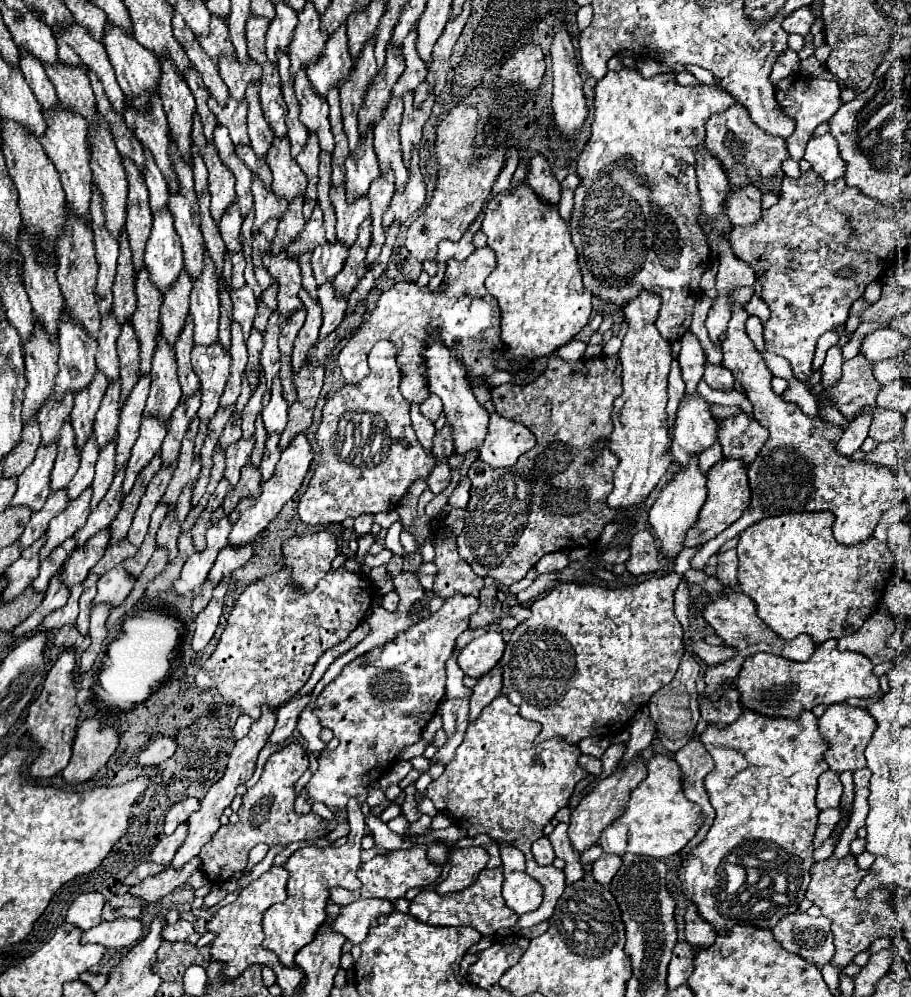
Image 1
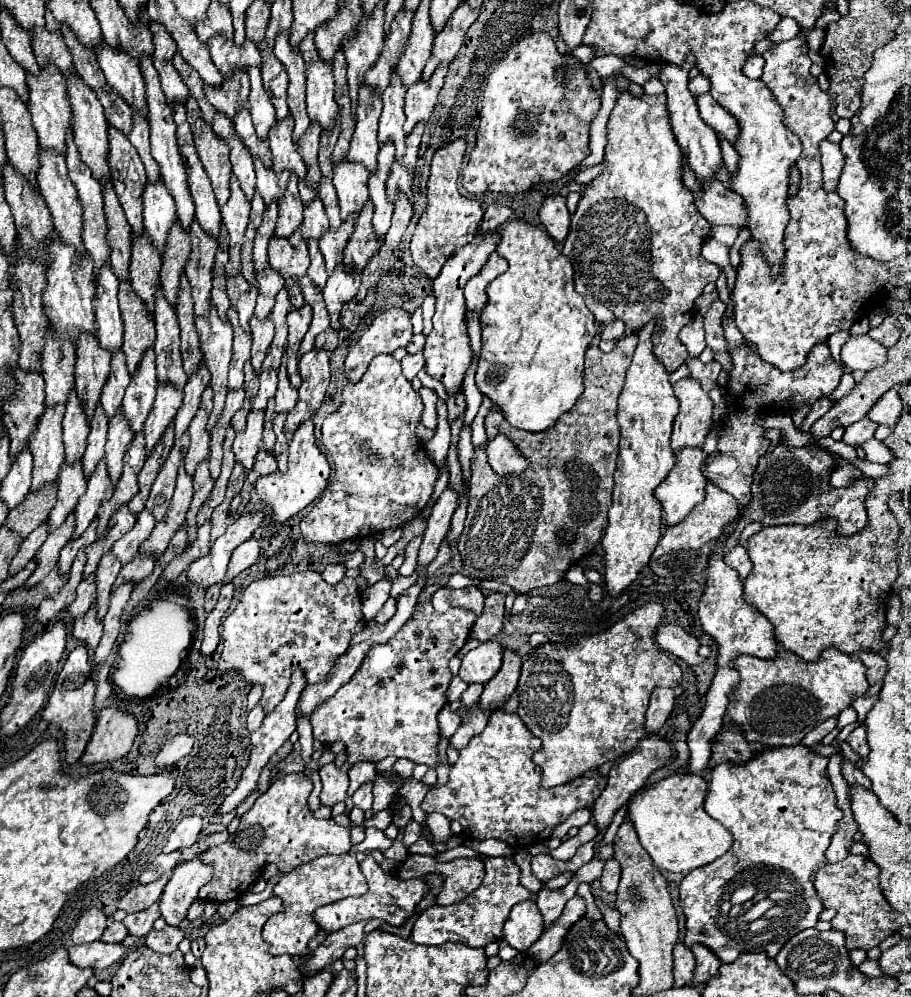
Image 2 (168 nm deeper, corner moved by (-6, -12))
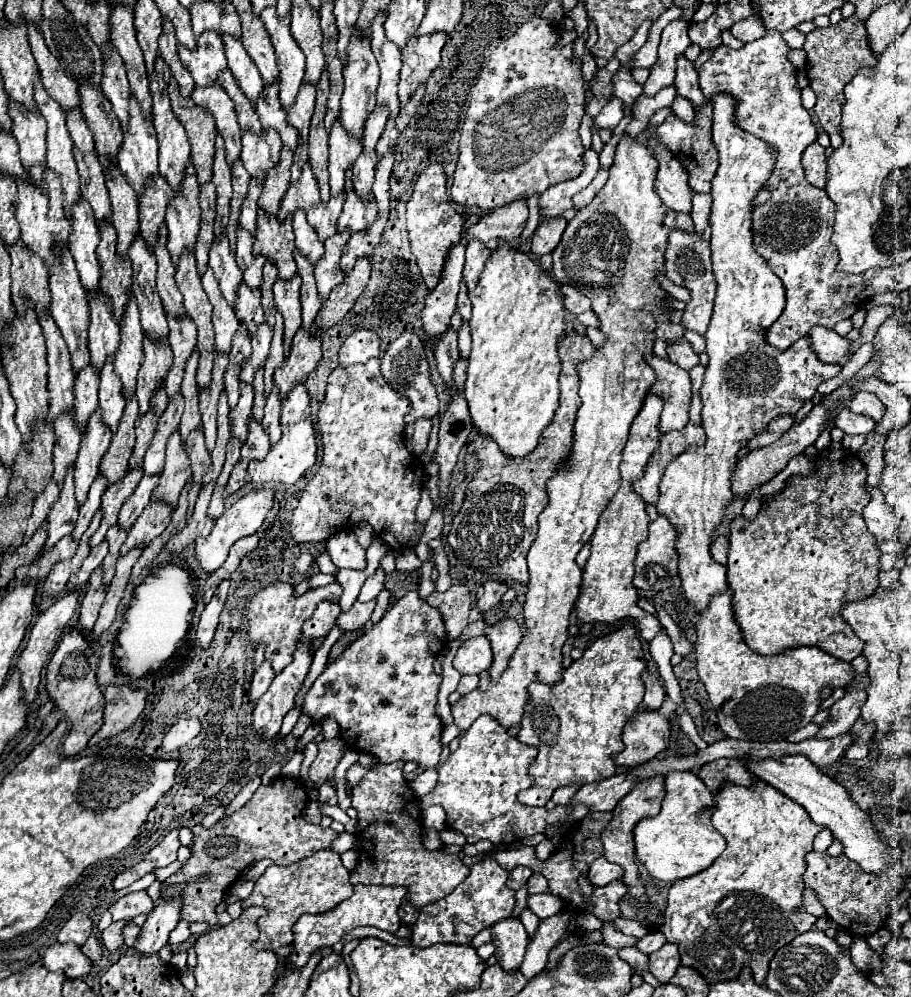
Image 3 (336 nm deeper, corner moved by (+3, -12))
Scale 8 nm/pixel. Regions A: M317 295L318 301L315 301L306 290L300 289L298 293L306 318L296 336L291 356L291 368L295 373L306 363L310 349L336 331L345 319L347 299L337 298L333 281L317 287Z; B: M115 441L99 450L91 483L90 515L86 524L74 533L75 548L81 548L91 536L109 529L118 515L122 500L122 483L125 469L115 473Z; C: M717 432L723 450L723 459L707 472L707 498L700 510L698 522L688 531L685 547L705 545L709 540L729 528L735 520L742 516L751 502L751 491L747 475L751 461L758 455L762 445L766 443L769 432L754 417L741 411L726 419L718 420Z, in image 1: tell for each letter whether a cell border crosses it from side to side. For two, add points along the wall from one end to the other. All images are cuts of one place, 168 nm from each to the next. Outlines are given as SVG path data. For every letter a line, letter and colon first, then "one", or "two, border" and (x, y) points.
A: two, border (317, 301), (321, 308), (319, 340)
B: two, border (115, 473), (111, 479), (111, 484), (92, 511)
C: two, border (723, 459), (741, 458), (750, 463)

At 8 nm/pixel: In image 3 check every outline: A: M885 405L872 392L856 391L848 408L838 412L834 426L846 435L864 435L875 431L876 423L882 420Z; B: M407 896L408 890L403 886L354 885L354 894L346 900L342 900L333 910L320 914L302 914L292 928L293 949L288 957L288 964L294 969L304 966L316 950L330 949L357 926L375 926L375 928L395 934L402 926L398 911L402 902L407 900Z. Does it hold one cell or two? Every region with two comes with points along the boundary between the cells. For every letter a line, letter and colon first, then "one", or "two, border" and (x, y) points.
A: two, border (848, 408), (852, 413), (868, 415), (875, 423)
B: one

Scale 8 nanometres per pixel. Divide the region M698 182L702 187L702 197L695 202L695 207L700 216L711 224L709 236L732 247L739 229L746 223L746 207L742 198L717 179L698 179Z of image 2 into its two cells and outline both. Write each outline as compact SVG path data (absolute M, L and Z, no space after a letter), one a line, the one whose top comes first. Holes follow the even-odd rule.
M698 179L698 182L702 187L702 197L695 202L695 207L700 216L711 225L728 225L739 229L744 227L746 207L740 196L717 179Z
M711 225L711 238L723 242L728 247L732 247L739 235L739 228L733 228L728 225Z

